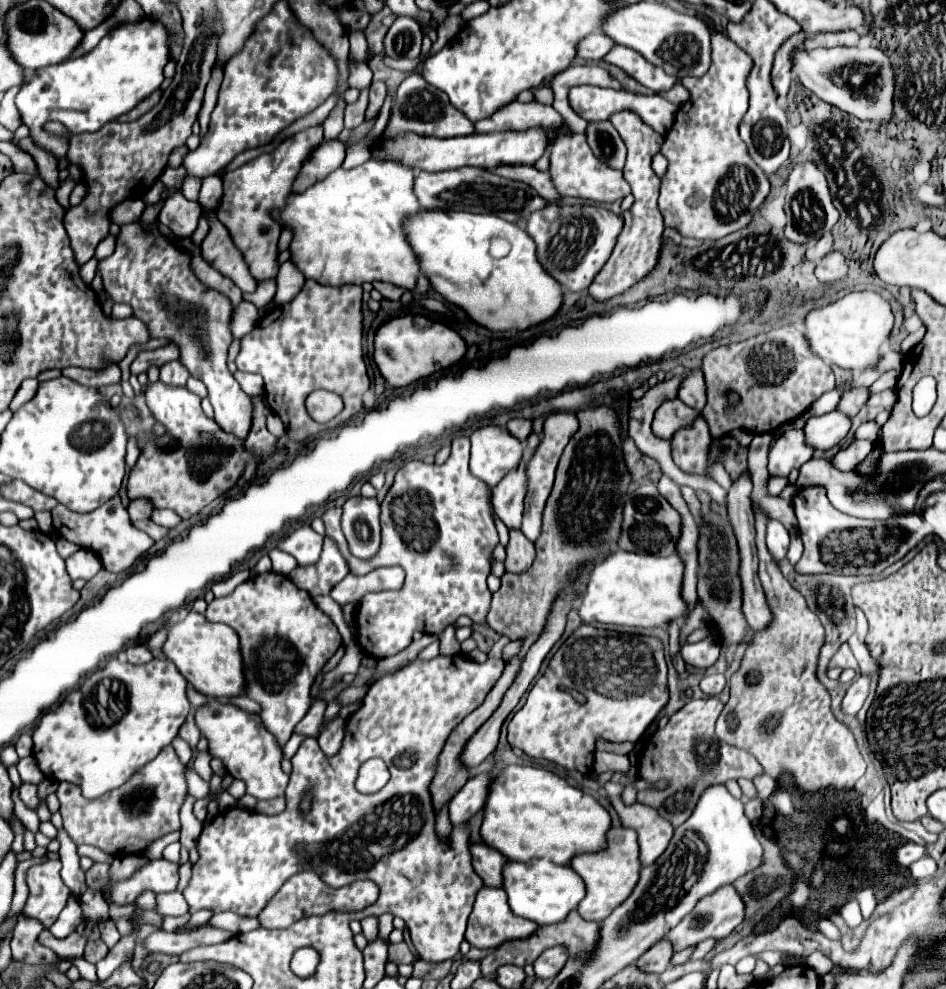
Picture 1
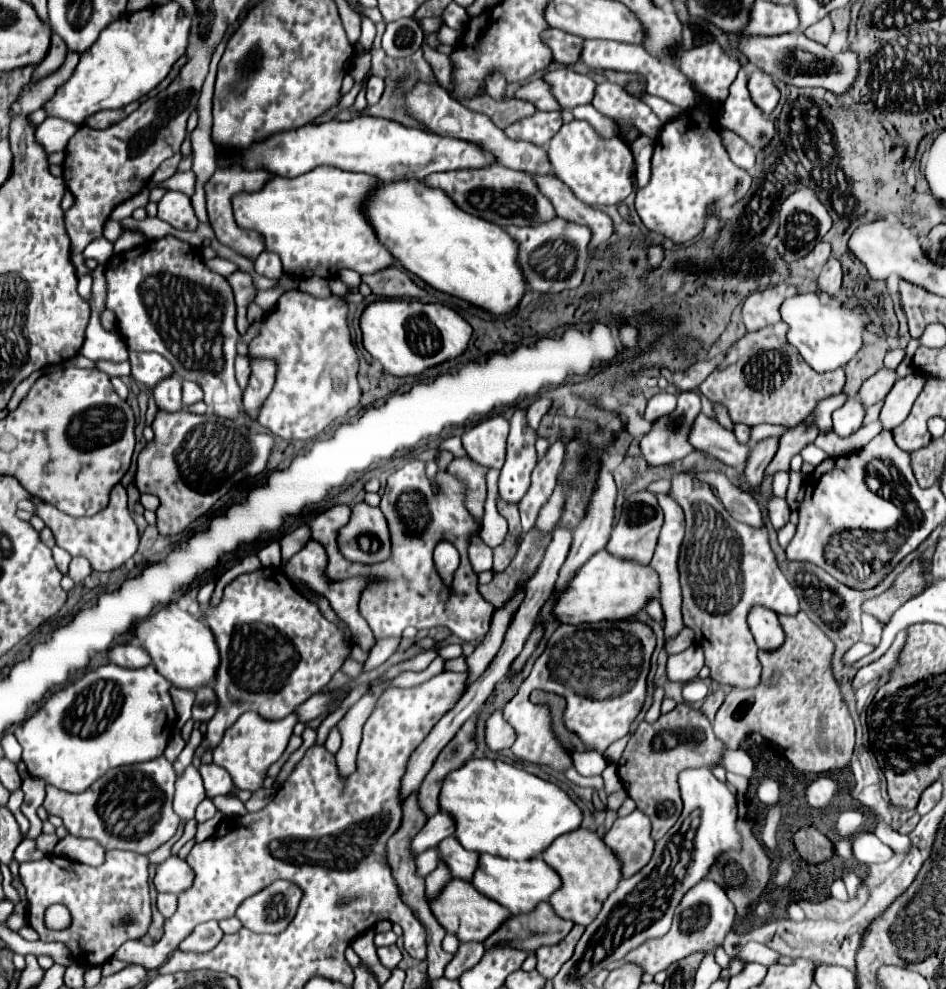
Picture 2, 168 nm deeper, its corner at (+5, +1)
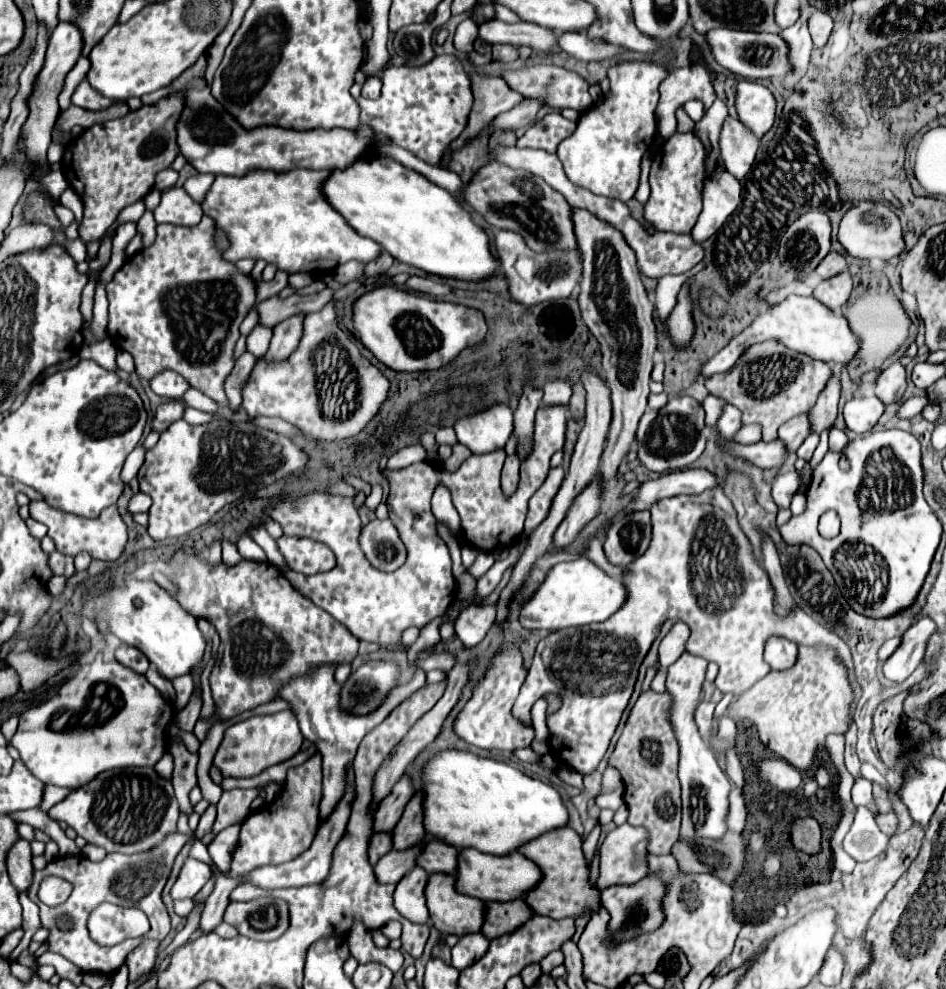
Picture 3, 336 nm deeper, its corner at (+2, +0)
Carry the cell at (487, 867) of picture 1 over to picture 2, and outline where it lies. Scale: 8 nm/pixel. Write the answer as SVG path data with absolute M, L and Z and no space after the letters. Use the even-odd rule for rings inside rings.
M448 837L438 845L438 853L440 853L440 861L446 863L446 867L450 869L450 875L456 879L464 879L470 881L474 875L474 869L478 867L478 853L474 851L466 851L458 839Z

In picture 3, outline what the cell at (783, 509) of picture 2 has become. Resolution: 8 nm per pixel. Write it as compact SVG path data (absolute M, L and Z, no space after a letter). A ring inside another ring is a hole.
M789 472L789 474L777 476L773 480L773 500L775 500L777 508L787 510L797 488L799 488L799 472Z

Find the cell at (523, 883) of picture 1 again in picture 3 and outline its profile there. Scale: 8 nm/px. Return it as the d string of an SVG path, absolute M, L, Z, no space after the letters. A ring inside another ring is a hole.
M463 848L455 876L459 892L479 898L483 902L507 902L525 898L527 892L531 892L541 880L541 870L533 860L529 860L521 852L513 852L513 856L493 856L477 852L475 848Z

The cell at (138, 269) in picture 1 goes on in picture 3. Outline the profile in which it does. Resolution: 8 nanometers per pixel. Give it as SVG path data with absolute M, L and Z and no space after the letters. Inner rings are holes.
M203 216L203 220L193 226L193 228L185 228L185 226L175 226L175 224L159 224L157 226L157 238L155 242L149 246L149 248L143 248L139 250L135 256L127 258L125 264L115 272L113 280L107 284L107 298L109 298L109 326L107 326L107 336L115 342L115 346L119 350L127 350L133 360L135 360L135 368L137 368L137 374L145 380L149 380L149 376L155 376L157 372L169 368L169 370L175 370L179 372L191 388L207 394L209 398L213 398L219 406L227 404L227 396L225 396L225 378L231 374L233 366L235 366L235 358L233 358L233 350L235 350L235 342L239 340L239 324L241 320L245 318L247 310L255 304L253 302L253 278L251 276L245 276L241 272L235 270L235 264L231 262L225 262L221 260L221 250L215 248L213 244L213 228L215 228L215 220L211 220L209 216Z

